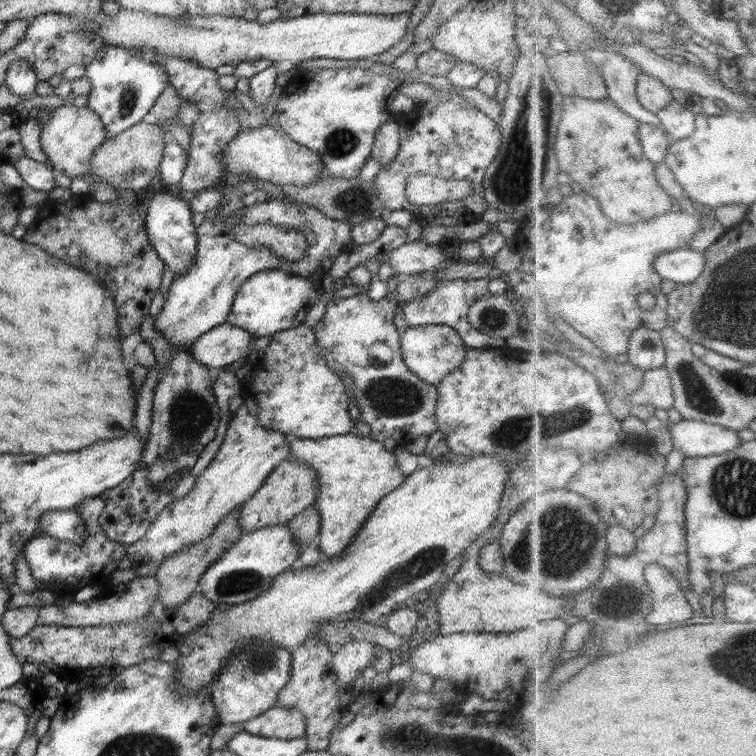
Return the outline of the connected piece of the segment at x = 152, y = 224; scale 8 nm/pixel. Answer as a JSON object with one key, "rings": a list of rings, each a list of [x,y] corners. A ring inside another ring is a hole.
{"rings":[[[174,193],[156,194],[148,204],[144,226],[156,254],[165,262],[166,266],[174,272],[174,276],[187,271],[196,258],[197,232],[192,223],[193,212],[189,207],[187,198],[181,198]]]}

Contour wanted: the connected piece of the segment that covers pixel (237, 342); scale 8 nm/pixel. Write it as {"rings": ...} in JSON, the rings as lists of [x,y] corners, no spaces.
{"rings":[[[222,323],[205,332],[189,346],[196,363],[223,370],[248,353],[250,342],[256,336],[228,323]]]}

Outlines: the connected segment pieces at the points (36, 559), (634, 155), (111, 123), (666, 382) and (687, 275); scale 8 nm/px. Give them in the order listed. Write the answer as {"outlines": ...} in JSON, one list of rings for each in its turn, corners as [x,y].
{"outlines":[[[[96,495],[96,498],[88,498],[80,504],[76,504],[75,512],[85,522],[85,541],[82,544],[48,538],[38,532],[23,548],[22,555],[28,561],[32,576],[37,584],[44,584],[56,600],[69,593],[76,593],[79,589],[88,585],[98,585],[102,580],[108,580],[112,572],[118,569],[118,564],[125,554],[125,545],[110,540],[101,529],[99,518],[104,511],[104,500]]],[[[573,96],[566,99],[566,112],[558,131],[558,158],[566,180],[580,182],[584,191],[595,196],[602,205],[604,214],[620,224],[638,224],[652,220],[657,216],[682,212],[679,198],[672,196],[657,176],[657,164],[645,152],[640,122],[635,116],[628,114],[610,96],[605,99]]],[[[106,44],[97,58],[84,67],[92,85],[87,106],[100,117],[108,139],[142,121],[160,93],[170,84],[164,63],[139,58],[131,48],[119,44]]],[[[668,368],[648,371],[642,391],[650,397],[649,404],[658,409],[668,410],[676,406],[672,374]]],[[[690,246],[667,252],[658,257],[656,270],[666,280],[676,283],[696,283],[707,269],[707,256],[705,252],[696,252]]]]}

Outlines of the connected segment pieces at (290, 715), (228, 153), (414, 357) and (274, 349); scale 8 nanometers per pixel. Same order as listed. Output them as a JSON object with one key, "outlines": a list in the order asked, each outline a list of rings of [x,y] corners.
{"outlines":[[[[278,704],[256,718],[247,720],[244,725],[244,731],[253,735],[276,737],[280,740],[305,736],[305,728],[305,716],[299,710]]],[[[267,124],[239,132],[227,146],[221,156],[224,163],[224,175],[231,173],[238,177],[258,177],[275,185],[304,186],[316,183],[320,172],[326,172],[324,161],[317,152],[292,140],[281,128]]],[[[431,324],[408,327],[402,332],[400,350],[404,365],[420,380],[436,387],[450,372],[460,368],[461,362],[466,360],[467,346],[453,328]]],[[[302,322],[285,331],[275,332],[268,346],[265,346],[265,355],[262,360],[253,360],[255,373],[244,373],[246,380],[241,387],[241,399],[245,402],[258,403],[258,425],[277,431],[284,435],[292,435],[298,438],[325,438],[354,433],[356,421],[349,414],[348,389],[343,384],[336,372],[326,367],[326,362],[316,344],[316,337],[311,326]]]]}

